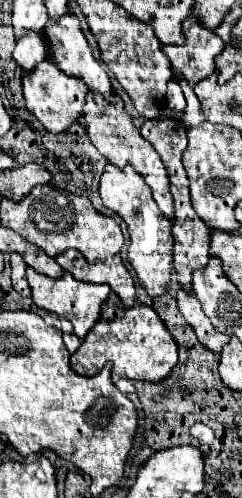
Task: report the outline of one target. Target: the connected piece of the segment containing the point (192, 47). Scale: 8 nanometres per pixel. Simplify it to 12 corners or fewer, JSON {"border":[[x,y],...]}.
{"border":[[196,17],[162,49],[192,85],[214,73],[224,41]]}

